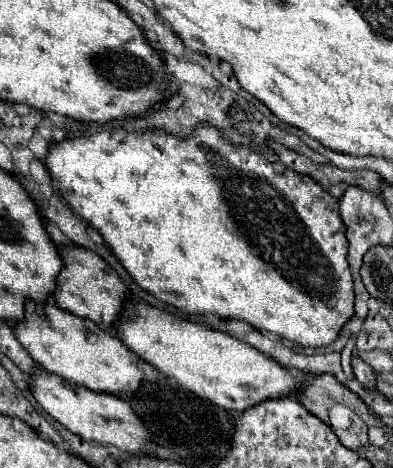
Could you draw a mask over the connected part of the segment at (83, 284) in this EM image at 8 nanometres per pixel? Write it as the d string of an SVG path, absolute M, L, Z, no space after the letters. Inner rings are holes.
M61 244L59 256L63 260L63 270L59 272L57 282L55 282L55 292L51 294L53 302L75 316L93 320L95 324L103 328L111 328L121 314L121 304L125 302L125 294L127 294L127 286L121 282L117 272L111 266L107 266L101 256L81 246ZM89 290L91 290L91 302L85 302L85 298L89 296Z

